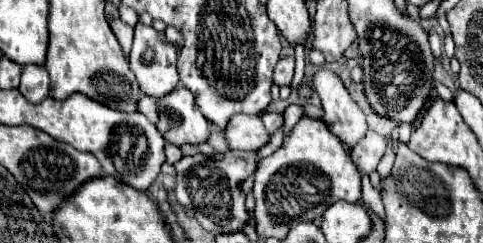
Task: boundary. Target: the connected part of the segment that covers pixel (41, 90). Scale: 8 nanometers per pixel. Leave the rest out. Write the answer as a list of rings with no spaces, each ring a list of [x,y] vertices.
[[[37,64],[23,66],[19,92],[29,102],[41,102],[49,94],[49,74],[45,66],[37,66]]]

